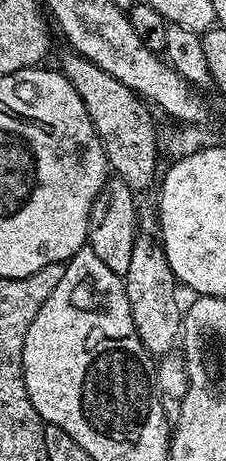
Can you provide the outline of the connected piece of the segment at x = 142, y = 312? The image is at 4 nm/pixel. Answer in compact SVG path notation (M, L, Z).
M140 230L136 234L133 241L133 257L129 261L129 273L125 277L125 282L129 309L133 309L133 325L137 329L137 337L141 337L148 356L162 357L174 348L171 347L174 343L176 346L180 338L181 307L179 311L179 303L175 300L175 274L165 257L160 236L152 231Z

